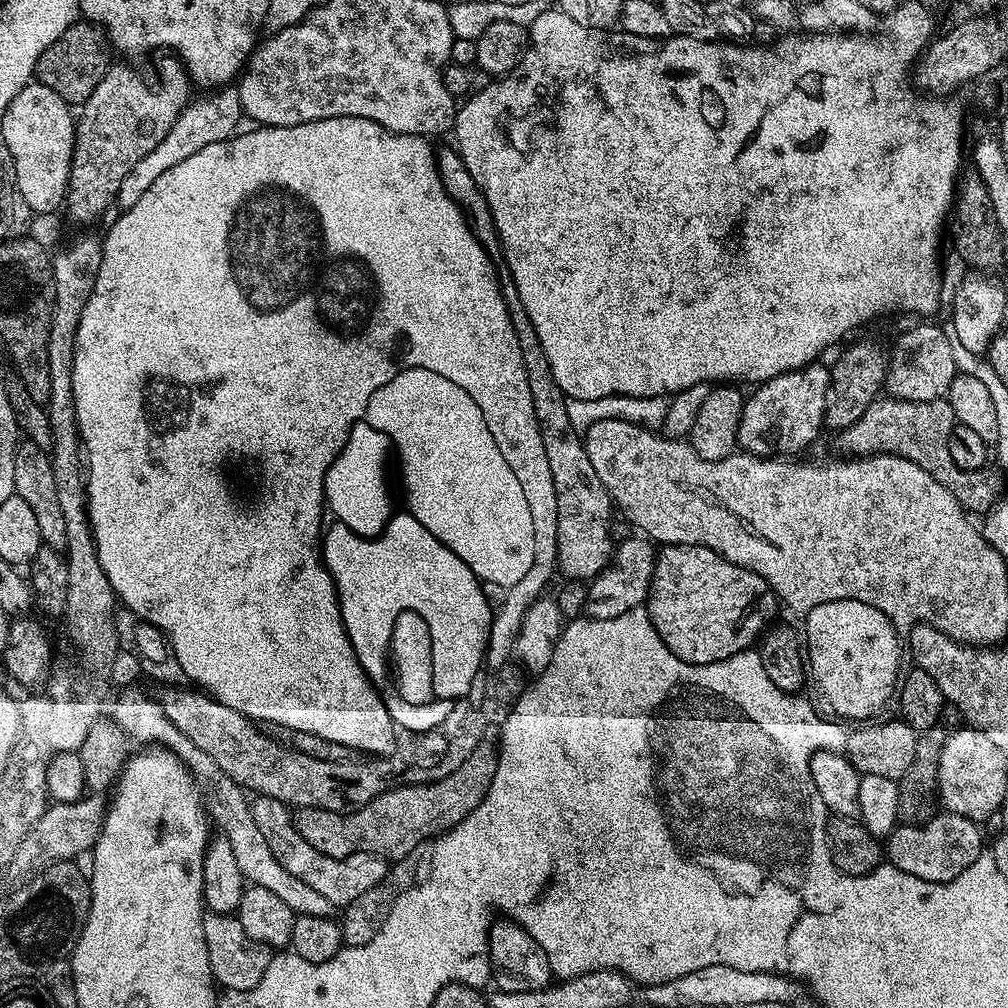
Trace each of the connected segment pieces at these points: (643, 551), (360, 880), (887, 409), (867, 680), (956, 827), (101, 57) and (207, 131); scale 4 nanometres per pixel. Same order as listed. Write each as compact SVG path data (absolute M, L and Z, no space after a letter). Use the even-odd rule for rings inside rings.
M632 534L629 540L615 545L612 559L587 585L588 597L584 599L584 612L593 620L618 618L630 610L641 607L647 601L656 565L657 549L653 541L640 534Z
M256 796L250 807L254 814L254 822L258 822L258 830L266 834L266 842L270 842L270 850L278 858L281 866L290 875L306 882L306 886L319 890L326 898L330 898L333 906L346 906L354 902L354 898L366 894L366 890L378 886L378 882L386 878L390 864L383 856L359 852L339 860L314 850L314 846L310 846L310 842L306 842L306 838L302 838L302 834L296 829L289 805L281 800L275 800L273 796Z
M878 398L866 406L866 414L854 422L854 426L843 429L836 440L843 455L848 458L865 456L901 456L926 470L934 482L942 482L950 494L969 513L987 514L995 509L1001 495L999 471L967 472L950 458L950 434L957 424L954 410L947 399L930 402L910 402L895 398Z
M838 599L836 602L828 601L820 603L814 609L810 610L808 613L805 613L804 616L804 632L802 628L802 634L804 637L804 644L806 647L806 662L808 665L809 675L812 676L822 692L827 704L830 706L831 710L834 712L833 715L836 715L839 719L847 720L856 720L852 722L864 722L870 719L873 719L874 714L878 713L893 696L895 695L897 686L898 686L898 677L900 670L900 648L902 652L902 642L898 640L896 632L898 632L897 627L891 621L891 617L885 615L884 612L878 610L873 604L858 602L857 599Z
M947 810L941 811L925 824L901 823L886 837L886 856L895 868L906 874L914 874L914 878L922 878L926 882L935 884L950 882L958 878L958 874L962 874L962 870L966 870L980 856L982 845L980 845L980 832L976 828L979 828L977 821L967 820Z
M77 22L62 34L62 38L58 38L58 42L54 42L54 46L44 51L42 58L38 58L35 79L50 86L50 90L54 90L54 94L61 96L69 106L82 106L90 94L94 94L94 86L102 82L113 63L114 49L105 33L91 22Z
M224 86L205 96L208 96L205 100L193 99L188 103L180 111L180 117L174 122L170 134L166 134L166 138L162 138L162 142L158 142L158 146L154 146L154 150L150 150L150 154L146 154L146 158L142 158L142 162L138 162L134 170L130 170L130 174L126 174L126 179L122 181L116 195L116 204L121 209L134 206L134 202L138 202L138 198L142 198L142 194L146 194L146 190L150 190L150 185L161 174L166 174L166 170L178 166L178 162L190 158L190 154L198 154L198 150L210 146L210 142L229 139L241 127L240 93L235 87Z

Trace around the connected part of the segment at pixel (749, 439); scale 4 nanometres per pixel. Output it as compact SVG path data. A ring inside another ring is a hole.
M813 362L804 367L803 370L798 372L787 372L786 374L778 374L774 378L764 381L763 384L753 387L751 389L750 395L744 401L744 409L742 410L742 422L739 423L738 428L738 438L736 439L737 445L745 453L754 455L754 456L763 456L765 458L776 458L781 454L787 454L789 457L796 458L799 457L799 452L804 452L816 439L820 436L820 428L825 427L824 415L826 414L826 402L828 401L828 392L832 389L832 374L827 367L823 368L823 363Z

